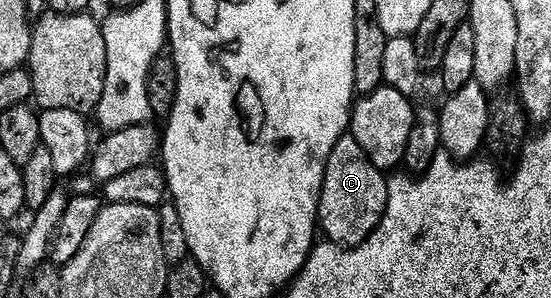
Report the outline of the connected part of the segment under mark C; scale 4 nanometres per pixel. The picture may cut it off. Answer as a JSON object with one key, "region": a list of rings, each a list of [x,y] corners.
{"region":[[[345,135],[334,143],[330,159],[326,163],[324,182],[320,192],[320,211],[318,225],[333,245],[355,247],[361,245],[378,227],[384,218],[388,202],[389,178],[370,163],[366,151],[358,147],[358,141]]]}

